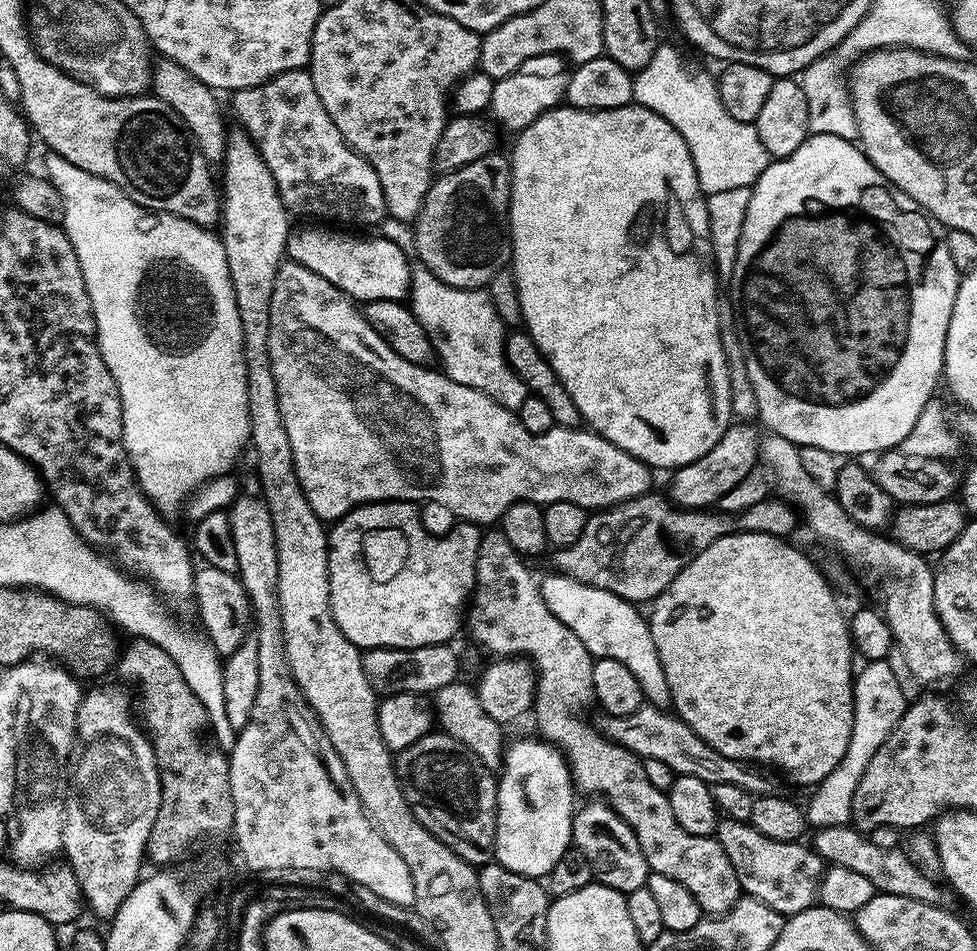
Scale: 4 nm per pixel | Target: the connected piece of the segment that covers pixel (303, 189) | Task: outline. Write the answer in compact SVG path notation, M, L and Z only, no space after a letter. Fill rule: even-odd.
M297 70L295 72L283 72L274 78L270 78L266 82L262 82L258 86L250 86L249 88L238 88L231 93L232 96L232 112L236 115L236 120L241 129L247 132L248 137L255 144L256 149L260 152L260 157L266 162L266 166L270 170L270 174L276 183L278 194L282 198L285 208L293 217L296 216L313 216L316 222L332 222L328 220L337 220L337 225L352 226L348 224L372 224L379 225L380 221L385 219L388 207L384 201L382 194L382 186L378 182L378 174L370 166L368 160L362 159L354 149L342 138L342 134L338 130L338 126L334 126L334 122L330 118L330 114L326 114L326 106L322 106L322 98L318 98L318 90L314 90L314 82L312 75L307 70Z

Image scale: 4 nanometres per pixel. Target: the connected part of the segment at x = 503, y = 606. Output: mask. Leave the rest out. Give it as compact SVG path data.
M488 530L481 535L480 545L478 546L478 558L476 559L476 586L472 590L470 603L466 608L466 632L473 636L478 643L484 648L489 648L496 658L530 658L530 663L536 674L536 698L534 701L534 713L536 712L536 728L541 737L547 743L553 744L556 749L564 756L564 760L568 763L568 769L572 772L572 783L577 793L585 792L585 797L599 798L626 822L626 826L630 826L630 830L634 830L634 834L638 838L638 846L642 846L642 854L646 858L649 869L658 874L666 874L666 878L674 878L674 882L682 882L682 886L686 886L686 890L690 890L690 894L694 894L694 898L698 898L698 906L701 913L707 914L709 917L721 916L726 914L735 904L742 898L740 883L738 882L738 874L734 874L734 866L730 866L730 858L726 858L726 850L722 850L722 846L712 836L699 836L698 834L686 834L686 830L682 830L682 826L678 826L678 818L674 818L674 810L670 810L670 802L668 801L668 793L658 790L646 778L646 770L644 769L644 760L636 756L630 750L626 750L621 744L614 743L609 740L595 723L584 717L584 711L591 705L594 700L594 658L590 654L590 650L586 650L586 646L582 646L578 634L574 634L574 630L570 630L570 626L566 626L566 622L558 622L558 618L554 618L554 614L550 610L550 606L546 606L546 602L540 593L540 586L537 577L532 577L532 572L527 568L525 557L521 556L518 550L514 550L514 546L510 546L510 541L506 539L506 534L499 530Z

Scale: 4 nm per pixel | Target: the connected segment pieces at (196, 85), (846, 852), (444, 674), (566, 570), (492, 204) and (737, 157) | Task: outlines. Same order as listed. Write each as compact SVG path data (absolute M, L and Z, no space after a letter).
M161 59L160 65L151 69L151 91L166 106L174 110L186 122L186 126L192 132L194 142L198 150L208 159L209 165L216 166L224 159L224 152L228 149L229 127L224 126L224 116L220 113L220 104L216 101L217 93L208 88L190 70L178 66L178 62Z
M848 824L842 826L830 826L829 828L815 829L812 844L816 847L815 855L829 865L837 864L846 866L846 870L854 870L858 874L863 874L865 878L870 878L870 882L876 888L877 893L885 892L895 896L905 896L921 900L927 904L940 904L940 892L936 889L936 884L931 880L929 873L912 861L907 851L895 850L884 851L874 846L865 833L856 831Z
M451 643L431 644L421 648L369 648L362 655L366 682L381 697L394 694L435 694L442 686L457 683L460 660Z
M656 495L639 496L612 508L593 511L578 542L551 553L555 571L644 606L663 594L676 575L718 538L732 532L761 532L788 538L796 524L798 528L797 509L783 498L767 498L736 515L729 515L719 510L677 507L671 499L664 497L663 500Z
M489 154L483 156L482 158L478 158L478 162L470 162L470 166L462 166L453 172L445 172L437 175L433 179L430 190L422 202L422 210L416 215L414 221L414 235L416 237L415 255L417 257L420 256L419 263L423 267L429 268L439 280L455 288L483 289L490 282L490 278L494 278L494 274L498 274L498 270L509 267L512 259L512 241L510 239L510 225L508 223L508 211L510 210L510 202L512 201L512 165L507 155L496 155Z
M664 42L654 50L654 58L650 58L643 70L635 73L632 98L643 108L654 110L654 114L666 118L666 122L682 134L703 192L718 194L718 190L735 190L738 186L753 183L752 156L744 137L746 125L726 114L713 73L711 76L708 72L695 72L678 49Z

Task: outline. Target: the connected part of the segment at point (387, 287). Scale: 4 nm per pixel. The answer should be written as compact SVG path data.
M312 226L316 228L296 228L293 227L288 234L288 246L286 249L287 259L293 260L295 264L306 266L306 270L314 270L326 282L330 282L338 290L342 290L353 301L367 302L369 300L398 300L403 301L408 296L408 288L412 284L413 265L408 264L409 253L403 252L398 245L390 242L384 236L373 235L371 240L368 236L351 236L351 231L336 230L331 232L328 226Z

